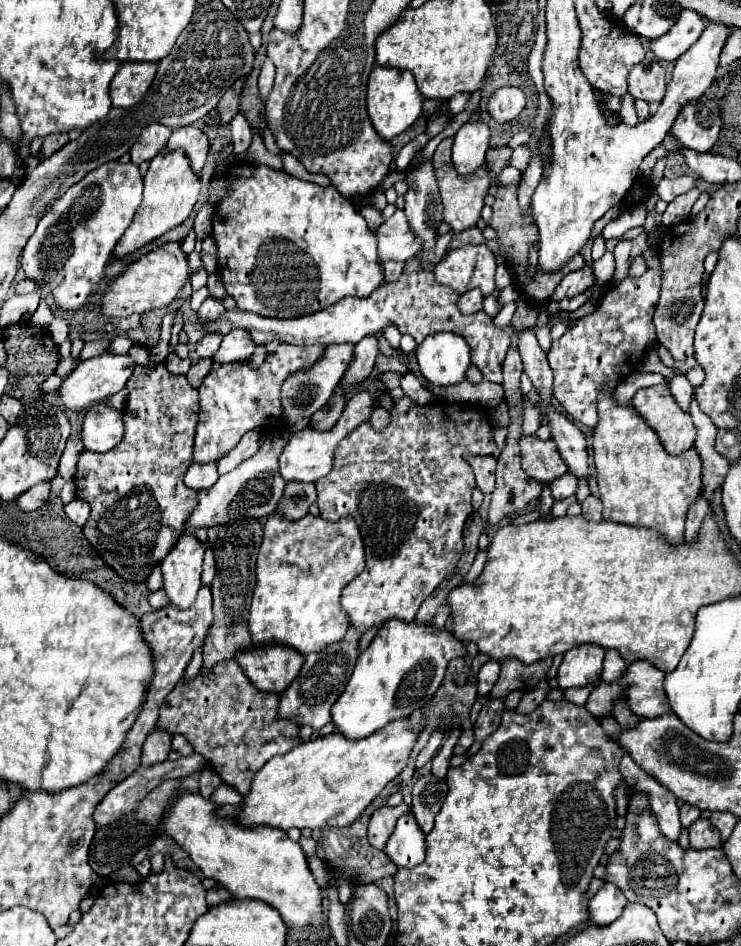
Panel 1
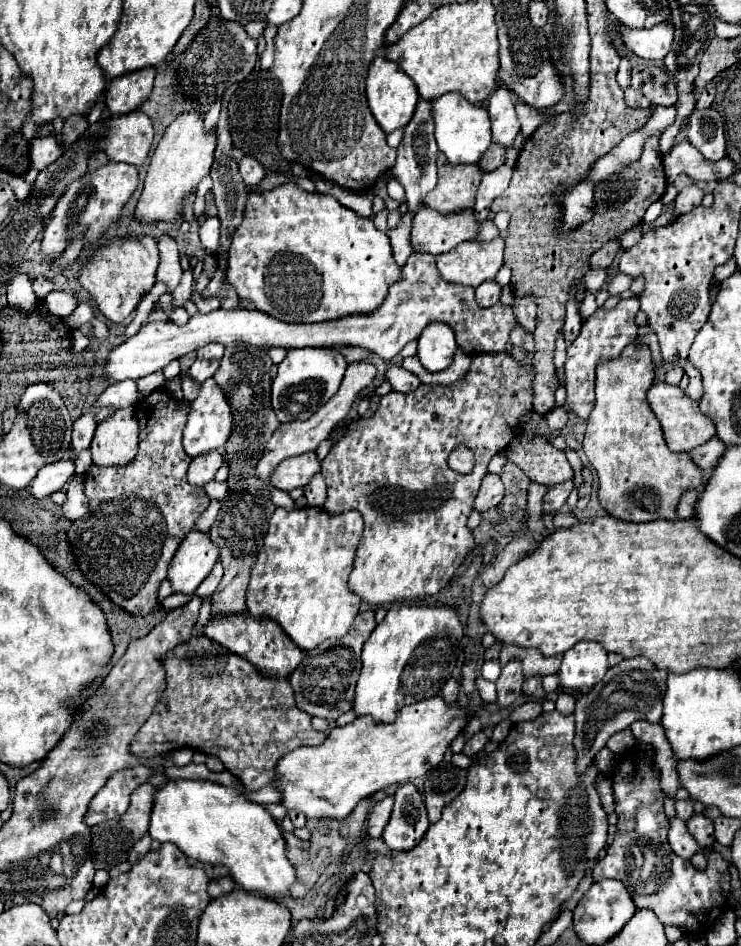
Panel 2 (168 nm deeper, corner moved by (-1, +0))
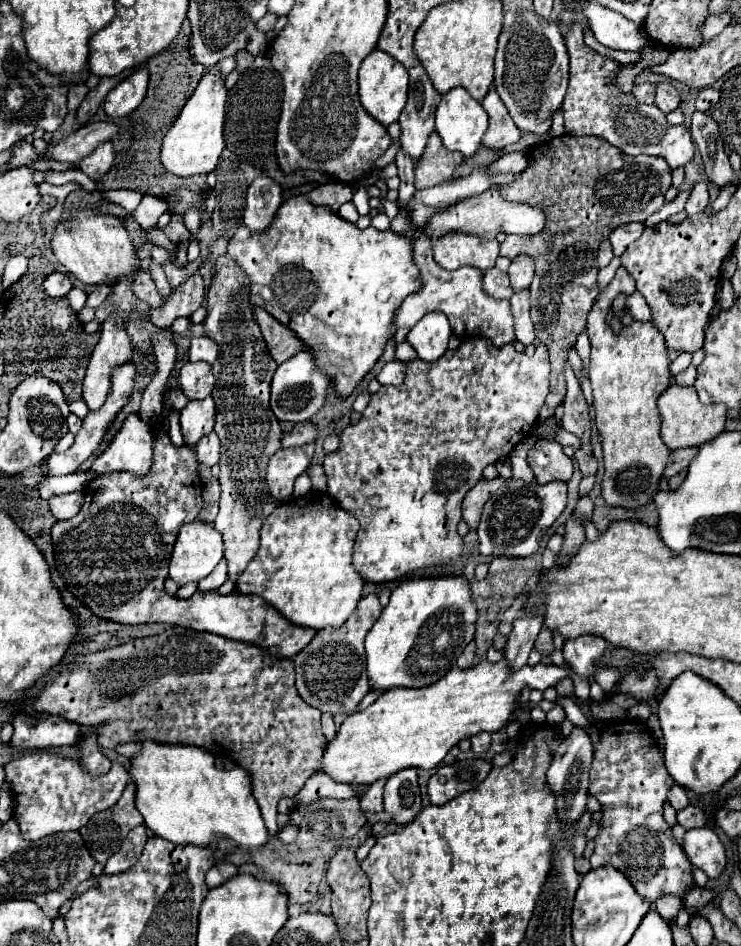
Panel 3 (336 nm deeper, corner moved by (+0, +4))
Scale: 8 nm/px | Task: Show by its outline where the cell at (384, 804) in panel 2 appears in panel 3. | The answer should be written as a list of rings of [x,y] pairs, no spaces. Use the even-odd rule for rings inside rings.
[[[384,778],[380,782],[372,782],[372,786],[366,786],[366,790],[360,794],[360,806],[364,812],[382,812],[382,788],[384,788]]]

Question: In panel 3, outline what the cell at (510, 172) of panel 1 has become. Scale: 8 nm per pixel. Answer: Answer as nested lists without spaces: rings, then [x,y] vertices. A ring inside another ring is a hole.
[[[494,88],[486,94],[486,98],[482,102],[482,108],[490,116],[490,126],[488,126],[488,130],[482,138],[482,146],[498,150],[498,148],[506,148],[506,146],[520,140],[522,132],[516,130],[516,124],[512,122],[504,102],[500,100],[500,96],[496,94]]]

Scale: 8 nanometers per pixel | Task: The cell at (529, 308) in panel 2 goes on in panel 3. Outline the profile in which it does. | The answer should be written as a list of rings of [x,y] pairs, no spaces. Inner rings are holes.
[[[520,254],[516,260],[512,260],[512,264],[508,268],[508,276],[510,276],[510,284],[516,292],[522,288],[528,288],[534,278],[532,258],[528,258],[528,254]]]

